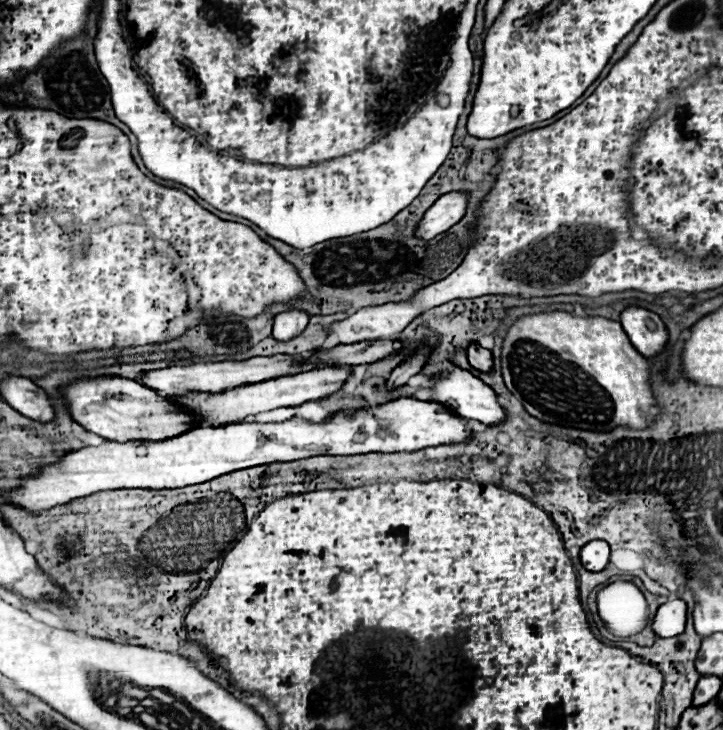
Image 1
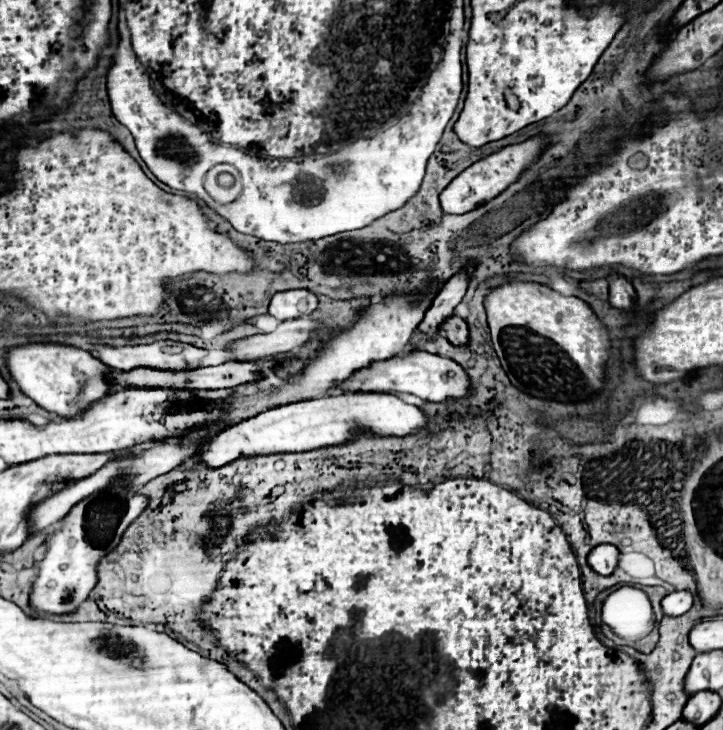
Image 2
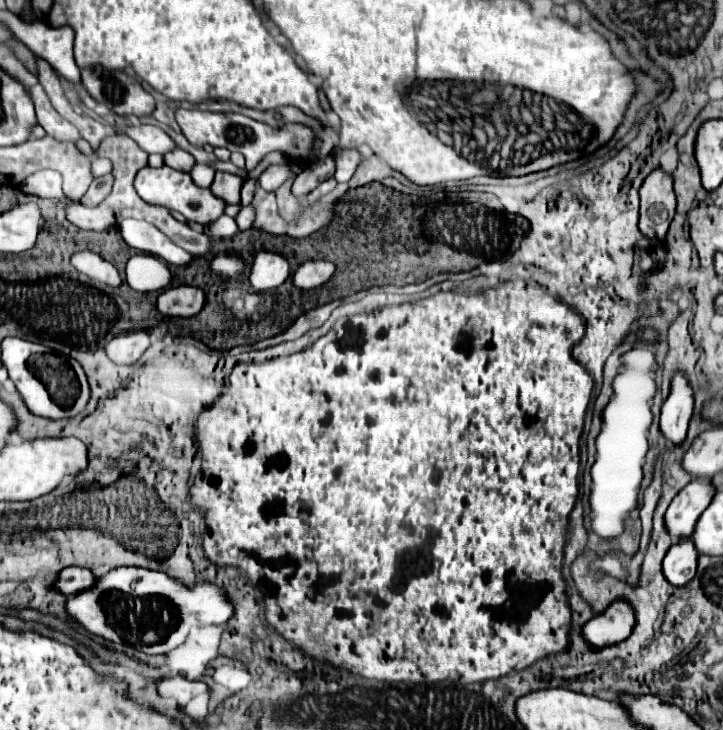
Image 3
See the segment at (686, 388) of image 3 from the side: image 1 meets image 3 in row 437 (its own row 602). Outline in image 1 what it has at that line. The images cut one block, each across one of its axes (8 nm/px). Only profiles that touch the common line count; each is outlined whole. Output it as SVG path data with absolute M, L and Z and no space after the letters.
M676 598L676 600L668 600L658 608L652 628L660 638L670 638L682 634L684 624L686 624L686 602Z

